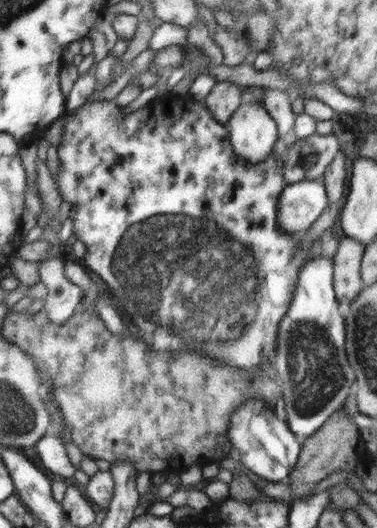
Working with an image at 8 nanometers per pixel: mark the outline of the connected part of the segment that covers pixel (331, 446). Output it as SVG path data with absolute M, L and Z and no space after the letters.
M339 410L327 418L325 424L312 437L303 439L303 447L302 452L299 453L298 464L295 465L294 472L290 473L288 477L288 483L291 486L291 498L284 501L287 506L294 502L294 498L301 499L304 498L303 496L309 496L313 485L331 474L331 472L338 469L353 472L357 462L355 446L358 440L358 431L355 424L353 424L353 420L349 420Z

